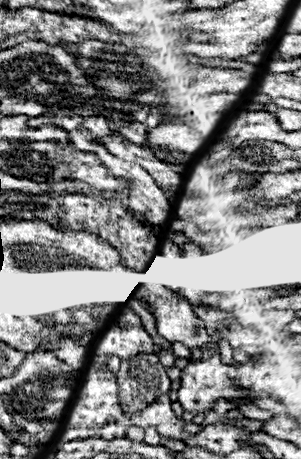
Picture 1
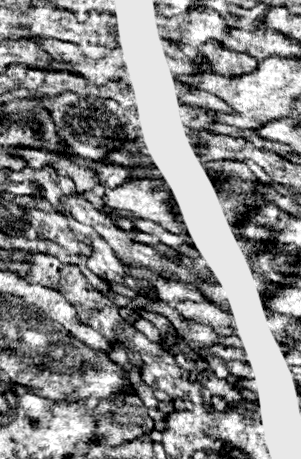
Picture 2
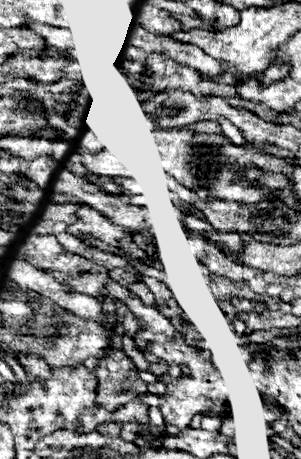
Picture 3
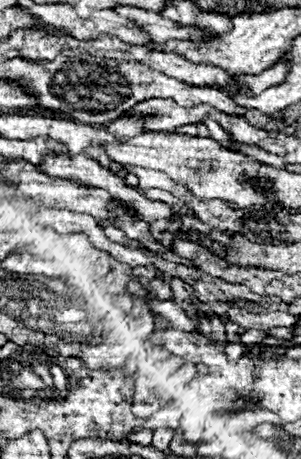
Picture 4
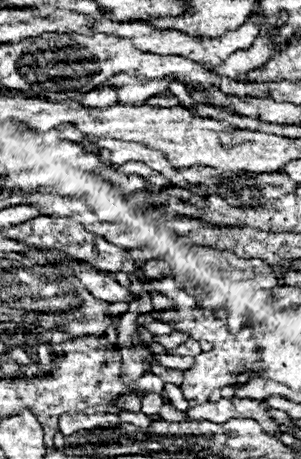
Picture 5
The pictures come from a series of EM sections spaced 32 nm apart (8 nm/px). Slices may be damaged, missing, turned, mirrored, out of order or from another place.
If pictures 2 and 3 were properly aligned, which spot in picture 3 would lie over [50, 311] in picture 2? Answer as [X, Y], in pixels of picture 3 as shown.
[21, 280]

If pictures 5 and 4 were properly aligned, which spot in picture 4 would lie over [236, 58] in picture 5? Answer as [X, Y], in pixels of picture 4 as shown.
[268, 95]

